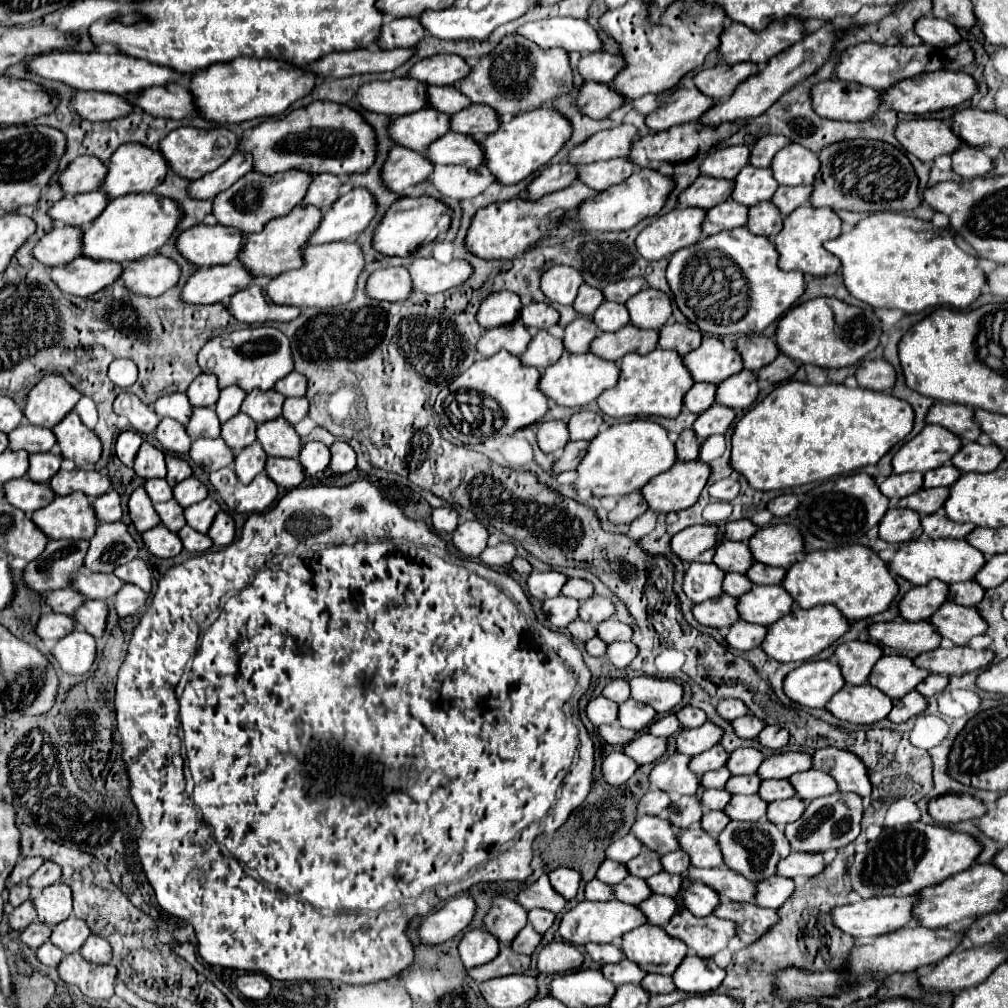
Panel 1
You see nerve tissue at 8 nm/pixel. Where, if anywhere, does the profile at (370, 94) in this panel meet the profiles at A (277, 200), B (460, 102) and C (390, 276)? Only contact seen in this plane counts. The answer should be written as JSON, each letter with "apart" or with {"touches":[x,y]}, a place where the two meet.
{"A":"apart","B":{"touches":[426,95]},"C":"apart"}

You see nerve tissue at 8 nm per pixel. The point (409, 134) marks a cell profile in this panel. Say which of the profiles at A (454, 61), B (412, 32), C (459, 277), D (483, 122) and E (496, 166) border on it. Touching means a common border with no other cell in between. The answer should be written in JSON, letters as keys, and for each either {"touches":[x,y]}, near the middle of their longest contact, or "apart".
{"A":"apart","B":"apart","C":"apart","D":{"touches":[450,122]},"E":"apart"}

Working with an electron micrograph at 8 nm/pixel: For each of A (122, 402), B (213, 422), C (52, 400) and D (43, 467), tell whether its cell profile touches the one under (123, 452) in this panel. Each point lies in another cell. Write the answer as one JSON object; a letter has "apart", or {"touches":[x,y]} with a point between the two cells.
{"A":{"touches":[135,431]},"B":"apart","C":"apart","D":"apart"}

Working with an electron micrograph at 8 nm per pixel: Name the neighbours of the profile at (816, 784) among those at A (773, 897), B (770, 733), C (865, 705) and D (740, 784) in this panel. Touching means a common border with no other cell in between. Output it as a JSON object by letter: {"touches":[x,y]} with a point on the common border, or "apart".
{"A":"apart","B":"apart","C":"apart","D":"apart"}

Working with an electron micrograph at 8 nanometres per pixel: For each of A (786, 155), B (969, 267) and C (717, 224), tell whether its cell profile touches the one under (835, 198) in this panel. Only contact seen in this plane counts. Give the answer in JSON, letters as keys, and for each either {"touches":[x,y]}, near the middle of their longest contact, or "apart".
{"A":{"touches":[819,168]},"B":{"touches":[887,210]},"C":"apart"}

